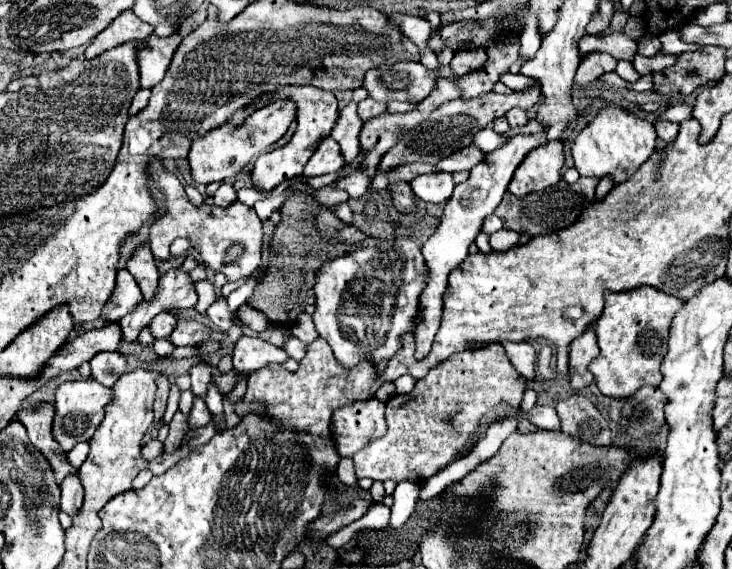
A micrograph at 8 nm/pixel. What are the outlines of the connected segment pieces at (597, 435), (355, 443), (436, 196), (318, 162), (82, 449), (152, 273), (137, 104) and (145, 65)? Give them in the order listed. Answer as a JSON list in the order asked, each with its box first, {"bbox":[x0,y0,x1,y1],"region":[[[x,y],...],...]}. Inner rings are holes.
[{"bbox":[556,395,610,445],"region":[[[570,395],[556,405],[556,413],[562,423],[562,431],[570,433],[592,445],[610,445],[608,421],[600,415],[590,399],[584,395]]]},{"bbox":[332,397,386,457],"region":[[[376,397],[368,401],[354,401],[352,405],[340,407],[332,415],[332,437],[336,439],[336,451],[340,451],[340,457],[352,457],[360,447],[368,445],[372,439],[382,437],[386,433],[385,419],[386,403],[378,401]]]},{"bbox":[412,173,454,203],"region":[[[432,173],[432,175],[420,175],[412,181],[412,189],[416,197],[420,197],[426,203],[442,203],[452,197],[454,181],[452,173]]]},{"bbox":[304,135,344,177],"region":[[[328,135],[318,145],[318,149],[310,157],[310,161],[306,163],[304,175],[314,177],[314,175],[324,175],[324,173],[336,173],[342,169],[342,165],[344,165],[344,155],[340,151],[340,145]]]},{"bbox":[68,443,88,467],"region":[[[78,443],[72,451],[68,451],[68,463],[72,463],[72,467],[80,467],[84,463],[84,459],[88,457],[88,443]]]},{"bbox":[128,245,160,299],"region":[[[148,245],[140,247],[134,257],[128,261],[128,271],[134,275],[134,279],[138,281],[144,299],[154,299],[156,295],[156,287],[158,287],[158,279],[160,273],[156,269],[156,261],[152,257],[152,251]]]},{"bbox":[130,89,150,115],"region":[[[140,89],[136,95],[134,95],[134,101],[130,105],[130,115],[136,115],[150,99],[150,89]]]},{"bbox":[138,1,208,87],"region":[[[208,1],[194,15],[184,19],[184,23],[180,25],[180,29],[174,35],[170,35],[170,37],[156,37],[152,33],[150,37],[146,37],[148,47],[138,51],[140,85],[142,87],[154,87],[158,81],[164,79],[164,75],[168,71],[168,65],[172,61],[172,55],[176,53],[176,49],[182,43],[182,39],[204,23],[206,7],[208,7]]]}]

